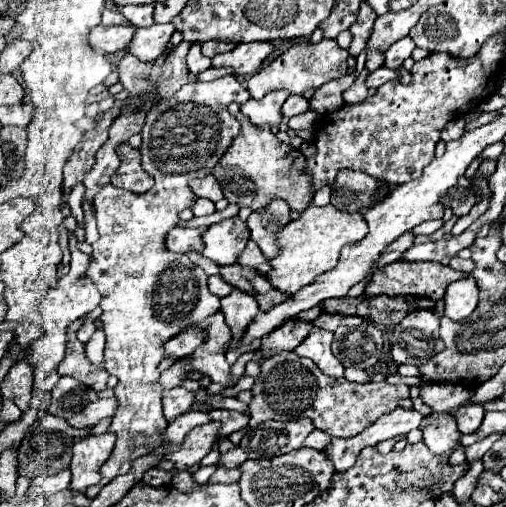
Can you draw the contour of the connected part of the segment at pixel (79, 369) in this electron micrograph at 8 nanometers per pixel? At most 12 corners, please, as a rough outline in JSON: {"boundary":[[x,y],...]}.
{"boundary":[[83,318],[67,328],[67,350],[59,376],[87,384],[95,392],[107,386],[109,374],[85,358],[77,340]]}

